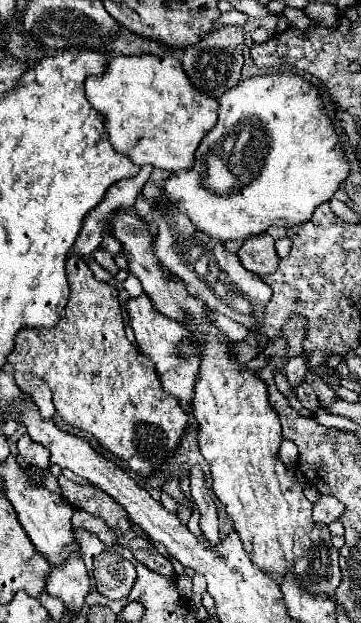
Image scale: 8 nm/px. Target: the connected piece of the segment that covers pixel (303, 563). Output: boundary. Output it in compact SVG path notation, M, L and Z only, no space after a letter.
M117 213L115 221L111 221L113 235L121 241L123 253L129 257L129 271L141 281L147 297L153 301L153 307L175 319L183 321L183 315L189 313L191 321L187 323L187 329L197 337L201 333L199 345L201 345L201 367L199 367L199 379L195 383L195 397L193 397L193 417L199 425L197 433L197 445L205 461L211 465L213 473L213 491L219 497L219 501L225 505L229 517L235 523L235 531L239 533L245 551L249 553L249 559L259 565L263 571L269 573L287 573L293 571L295 577L311 591L311 593L327 593L333 595L339 581L341 581L341 569L339 569L339 553L331 545L331 533L325 525L315 525L311 521L311 509L313 505L305 499L303 487L305 479L299 471L287 469L279 457L279 445L283 441L281 437L281 423L279 415L269 407L267 401L267 385L255 377L255 371L241 371L241 363L233 361L233 355L223 345L223 339L227 339L221 331L217 331L207 319L205 319L205 305L203 301L191 297L183 289L183 281L167 281L165 273L157 265L157 257L153 253L153 241L155 237L149 231L149 223L139 219L137 215L129 213Z

